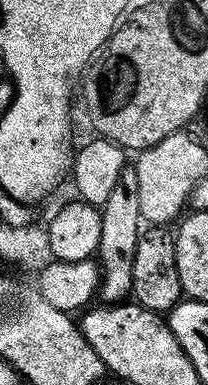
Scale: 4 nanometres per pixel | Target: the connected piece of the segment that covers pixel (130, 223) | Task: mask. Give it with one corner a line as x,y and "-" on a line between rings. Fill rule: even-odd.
134,166
122,169
120,178
116,178
116,186
112,186
112,194
100,205
102,221
100,222
100,246
96,253
100,265
102,282
100,296
107,305
113,306
125,301
132,293
132,258
136,254
136,242
144,228
142,211
140,210
140,181

